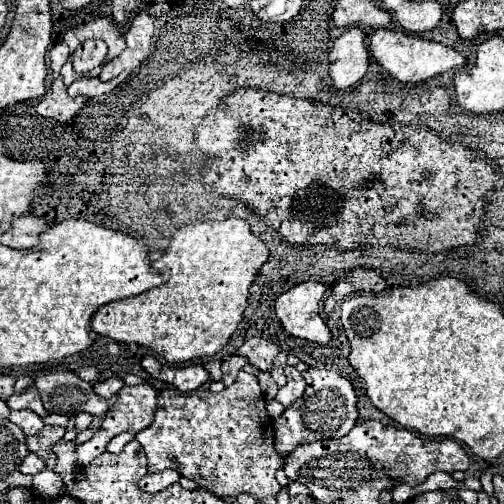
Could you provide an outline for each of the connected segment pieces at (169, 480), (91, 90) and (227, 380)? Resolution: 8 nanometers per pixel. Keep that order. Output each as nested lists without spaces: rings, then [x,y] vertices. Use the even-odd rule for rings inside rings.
[[[164,469],[160,473],[148,473],[140,479],[140,487],[144,491],[160,491],[170,485],[176,485],[180,481],[180,473],[176,469]]]
[[[122,71],[118,77],[114,77],[114,79],[110,79],[110,81],[106,81],[106,83],[102,83],[100,79],[90,79],[90,77],[80,77],[78,81],[74,81],[70,87],[68,87],[68,95],[70,97],[80,97],[80,95],[84,95],[84,97],[88,97],[88,99],[92,99],[92,97],[98,97],[98,95],[104,95],[104,93],[110,93],[110,91],[114,91],[120,83],[124,83],[126,79],[130,77],[130,71]]]
[[[230,355],[230,357],[222,363],[222,373],[224,373],[222,383],[224,383],[226,387],[232,385],[234,379],[236,379],[236,375],[238,375],[238,371],[240,371],[246,363],[248,363],[248,359],[244,359],[244,357],[240,357],[240,355]]]

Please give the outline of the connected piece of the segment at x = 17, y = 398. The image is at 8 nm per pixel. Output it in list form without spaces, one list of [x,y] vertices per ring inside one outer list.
[[[18,377],[16,385],[14,385],[14,395],[8,397],[8,407],[10,409],[32,409],[36,411],[40,417],[50,415],[48,411],[44,411],[44,403],[40,399],[40,393],[36,391],[36,385],[30,377]]]

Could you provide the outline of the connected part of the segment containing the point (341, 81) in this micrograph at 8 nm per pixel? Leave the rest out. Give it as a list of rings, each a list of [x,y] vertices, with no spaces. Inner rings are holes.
[[[358,27],[346,29],[336,41],[328,55],[328,75],[334,79],[336,89],[348,89],[366,75],[368,51],[364,47],[364,35]]]

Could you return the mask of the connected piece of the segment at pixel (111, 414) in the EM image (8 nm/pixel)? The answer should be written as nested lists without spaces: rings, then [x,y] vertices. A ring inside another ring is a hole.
[[[134,385],[134,387],[124,387],[120,393],[118,393],[118,399],[116,403],[110,407],[110,411],[106,413],[102,425],[96,429],[94,437],[90,441],[86,441],[84,445],[78,445],[76,447],[76,463],[78,463],[78,475],[80,475],[80,469],[84,465],[88,465],[96,455],[104,453],[108,441],[120,433],[138,433],[142,429],[146,429],[152,419],[154,419],[154,411],[156,411],[156,389],[152,385]]]

